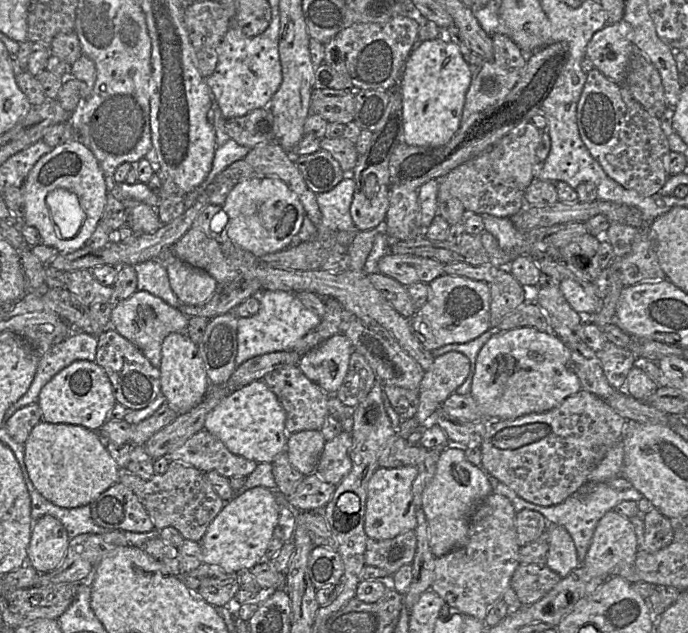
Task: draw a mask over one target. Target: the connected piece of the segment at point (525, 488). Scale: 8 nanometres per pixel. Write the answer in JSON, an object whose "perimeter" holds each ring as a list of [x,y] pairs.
{"perimeter":[[[581,390],[575,395],[566,398],[559,406],[543,413],[531,413],[515,419],[507,420],[487,420],[487,429],[481,443],[481,466],[488,474],[494,476],[499,481],[512,489],[519,497],[540,506],[557,505],[572,496],[579,488],[588,481],[588,476],[597,464],[603,459],[608,450],[624,435],[624,426],[627,420],[617,414],[603,399],[586,391]]]}

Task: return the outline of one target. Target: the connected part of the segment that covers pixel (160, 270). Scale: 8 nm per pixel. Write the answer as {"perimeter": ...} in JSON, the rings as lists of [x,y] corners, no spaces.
{"perimeter":[[[149,260],[134,266],[137,290],[160,298],[169,306],[180,309],[183,305],[170,287],[167,269],[158,260]]]}

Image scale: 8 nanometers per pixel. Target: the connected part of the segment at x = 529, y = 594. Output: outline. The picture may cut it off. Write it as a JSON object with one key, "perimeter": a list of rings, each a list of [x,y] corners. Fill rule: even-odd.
{"perimeter":[[[520,564],[511,579],[511,587],[522,605],[531,605],[542,599],[561,577],[547,565]]]}

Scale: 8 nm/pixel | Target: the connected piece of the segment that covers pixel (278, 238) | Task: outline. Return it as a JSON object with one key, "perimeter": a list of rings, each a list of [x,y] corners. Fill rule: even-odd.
{"perimeter":[[[267,176],[236,183],[222,209],[229,218],[225,227],[227,237],[255,256],[289,248],[293,238],[299,233],[306,215],[296,193],[280,179]]]}

